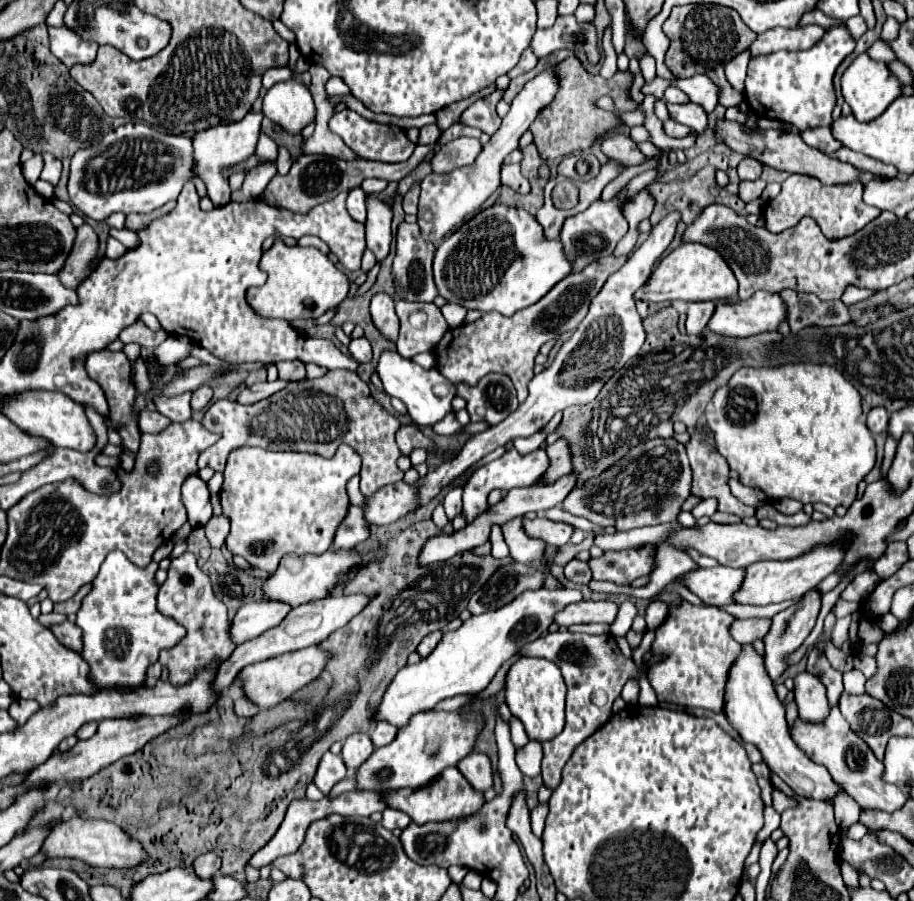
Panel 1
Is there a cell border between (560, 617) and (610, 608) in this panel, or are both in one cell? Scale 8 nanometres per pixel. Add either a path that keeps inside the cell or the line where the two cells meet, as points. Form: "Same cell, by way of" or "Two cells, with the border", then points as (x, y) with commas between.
Same cell, by way of (585, 615)

